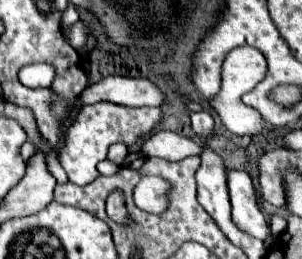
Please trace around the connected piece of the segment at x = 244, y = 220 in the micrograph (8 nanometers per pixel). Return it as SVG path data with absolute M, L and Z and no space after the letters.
M226 169L226 183L232 203L234 225L256 239L270 239L270 227L258 207L258 193L250 175L246 171Z

